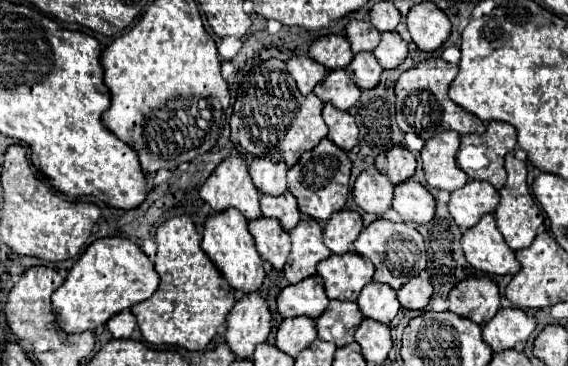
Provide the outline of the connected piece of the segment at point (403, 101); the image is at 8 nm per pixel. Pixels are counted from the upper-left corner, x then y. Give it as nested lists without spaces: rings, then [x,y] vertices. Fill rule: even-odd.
[[[429,57],[401,73],[401,77],[395,83],[395,95],[397,95],[397,123],[405,133],[411,131],[421,139],[431,139],[433,135],[447,129],[453,129],[461,135],[485,131],[485,123],[479,117],[455,105],[447,95],[447,89],[455,79],[457,69],[459,69],[457,65],[451,65],[441,57]]]

